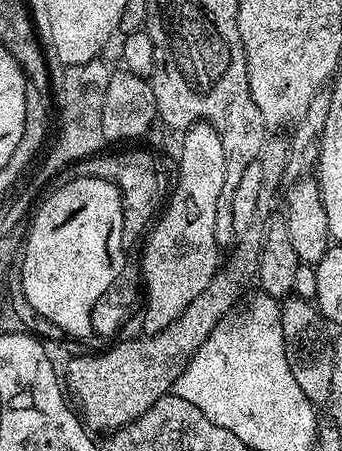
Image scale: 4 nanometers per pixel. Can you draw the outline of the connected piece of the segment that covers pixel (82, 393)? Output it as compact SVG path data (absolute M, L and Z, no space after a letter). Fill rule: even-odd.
M256 212L256 220L248 230L237 237L234 253L225 257L218 273L204 286L204 291L188 305L188 310L172 322L163 332L145 334L136 341L114 342L107 352L95 356L74 356L64 368L64 388L81 421L91 433L109 434L131 424L152 402L167 395L175 387L186 364L200 350L204 338L220 321L235 311L234 303L242 294L242 288L255 283L258 275L258 254L262 250L264 224L262 212Z

